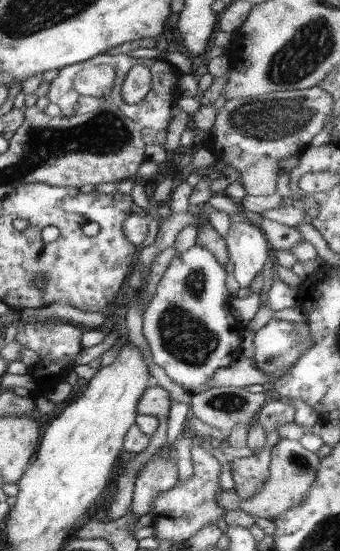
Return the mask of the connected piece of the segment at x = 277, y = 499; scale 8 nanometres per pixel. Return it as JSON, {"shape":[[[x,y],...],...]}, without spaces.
{"shape":[[[280,438],[272,447],[269,477],[263,483],[260,493],[247,501],[242,500],[239,509],[256,518],[262,518],[264,525],[269,526],[277,519],[277,515],[303,503],[303,497],[315,481],[320,458],[316,453],[304,448],[298,440]]]}

